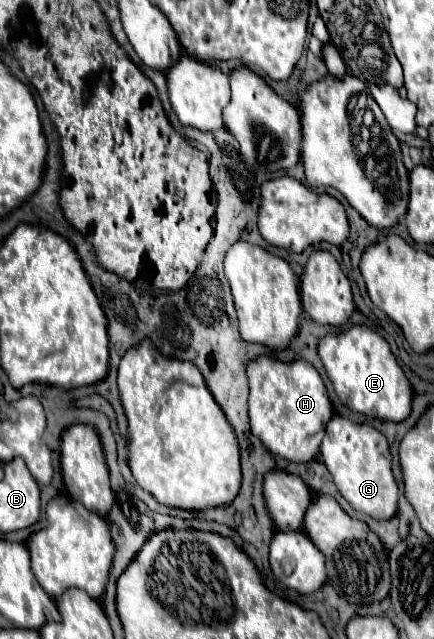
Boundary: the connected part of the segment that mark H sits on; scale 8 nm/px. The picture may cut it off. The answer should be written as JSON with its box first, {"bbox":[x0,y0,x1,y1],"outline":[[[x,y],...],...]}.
{"bbox":[248,356,332,462],"outline":[[[258,356],[256,360],[252,360],[252,364],[248,364],[248,384],[250,384],[248,404],[250,404],[252,434],[258,436],[272,454],[286,458],[290,462],[310,462],[312,458],[316,458],[320,442],[324,438],[326,424],[332,418],[332,404],[318,370],[304,360],[282,362],[274,356]]]}

